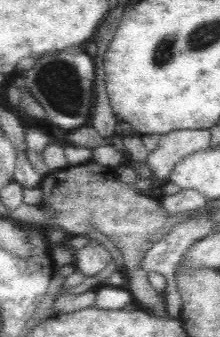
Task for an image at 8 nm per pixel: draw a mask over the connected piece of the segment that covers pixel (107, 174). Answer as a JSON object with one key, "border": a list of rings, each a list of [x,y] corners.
{"border":[[[90,159],[85,163],[68,165],[63,169],[54,169],[35,184],[42,191],[39,204],[48,210],[55,210],[55,215],[40,226],[45,232],[48,228],[60,228],[75,235],[86,235],[92,225],[100,230],[120,251],[125,261],[126,289],[132,294],[133,306],[136,302],[140,309],[159,318],[170,318],[164,295],[150,286],[148,276],[141,270],[146,252],[153,244],[160,242],[176,224],[182,224],[190,216],[202,212],[204,207],[170,215],[160,199],[145,192],[139,192],[135,185],[120,182],[115,167],[108,167]]]}

